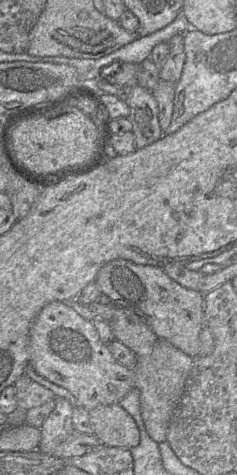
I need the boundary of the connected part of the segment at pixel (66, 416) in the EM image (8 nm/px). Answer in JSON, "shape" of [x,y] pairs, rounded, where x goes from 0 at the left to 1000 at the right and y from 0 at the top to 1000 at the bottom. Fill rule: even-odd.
{"shape":[[[236,836],[236,855],[169,901],[173,926],[160,947],[228,958],[241,941],[312,907],[304,869],[316,848]]]}

